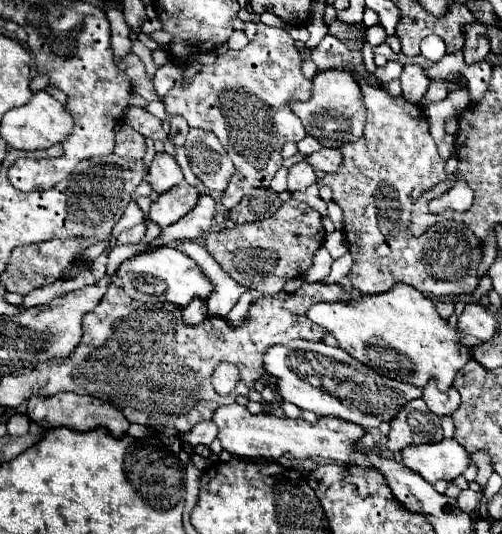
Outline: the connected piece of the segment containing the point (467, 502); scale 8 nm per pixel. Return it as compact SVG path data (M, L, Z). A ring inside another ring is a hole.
M461 491L461 495L457 497L457 503L459 507L465 511L465 513L475 513L477 511L477 505L479 505L479 495L475 491Z

